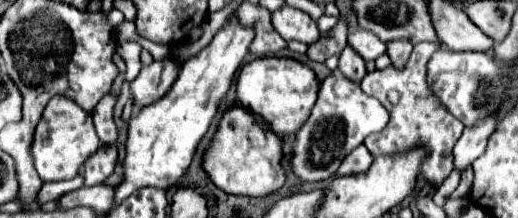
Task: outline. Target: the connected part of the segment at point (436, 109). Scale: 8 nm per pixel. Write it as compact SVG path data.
M419 42L413 46L411 58L403 70L387 66L385 70L369 72L361 82L363 92L377 98L391 114L389 124L379 134L371 134L365 140L367 150L373 156L379 156L405 152L415 146L427 148L429 158L421 168L421 176L425 176L427 182L433 182L435 186L451 174L451 150L463 132L463 124L455 116L451 116L447 108L443 108L443 102L439 102L439 98L435 98L435 94L431 94L431 88L427 86L427 62L439 48L441 46L435 42Z

